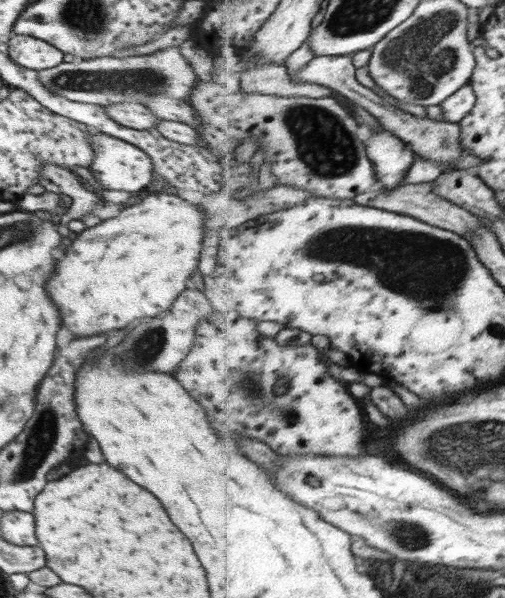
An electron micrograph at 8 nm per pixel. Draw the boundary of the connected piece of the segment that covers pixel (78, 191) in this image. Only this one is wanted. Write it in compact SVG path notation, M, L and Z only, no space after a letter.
M45 164L41 168L38 186L46 191L56 193L64 198L72 198L68 202L74 206L74 214L64 214L60 222L80 220L82 216L90 214L90 210L100 202L97 192L91 190L74 172L54 164Z

